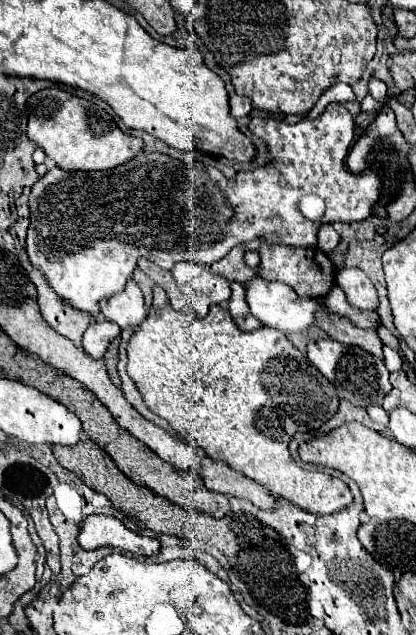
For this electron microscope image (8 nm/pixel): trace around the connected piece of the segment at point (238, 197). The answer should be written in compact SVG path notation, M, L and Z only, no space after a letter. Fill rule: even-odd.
M330 104L316 120L286 124L274 118L252 118L248 130L262 138L270 152L270 162L254 170L236 172L234 178L222 176L208 166L204 172L192 174L192 162L182 162L166 154L138 154L130 162L104 172L64 172L62 168L48 170L30 192L30 228L26 252L36 270L40 270L56 292L56 296L88 314L92 320L100 314L100 300L124 288L132 278L138 256L144 256L160 268L172 270L178 262L212 264L224 258L234 246L264 238L270 242L282 240L290 246L316 246L316 234L324 222L358 222L370 216L372 204L382 192L380 168L390 162L388 152L378 152L374 166L364 174L352 174L346 168L346 156L354 144L354 124L350 112L342 104ZM304 194L318 194L326 202L326 212L320 220L310 222L298 208Z

